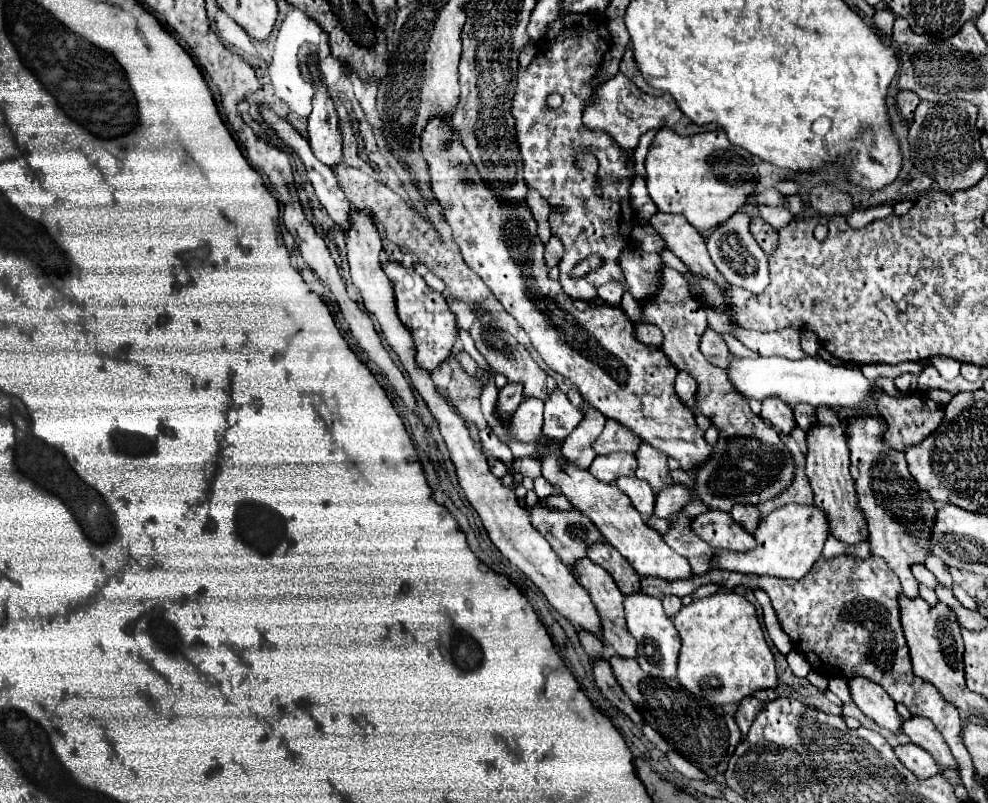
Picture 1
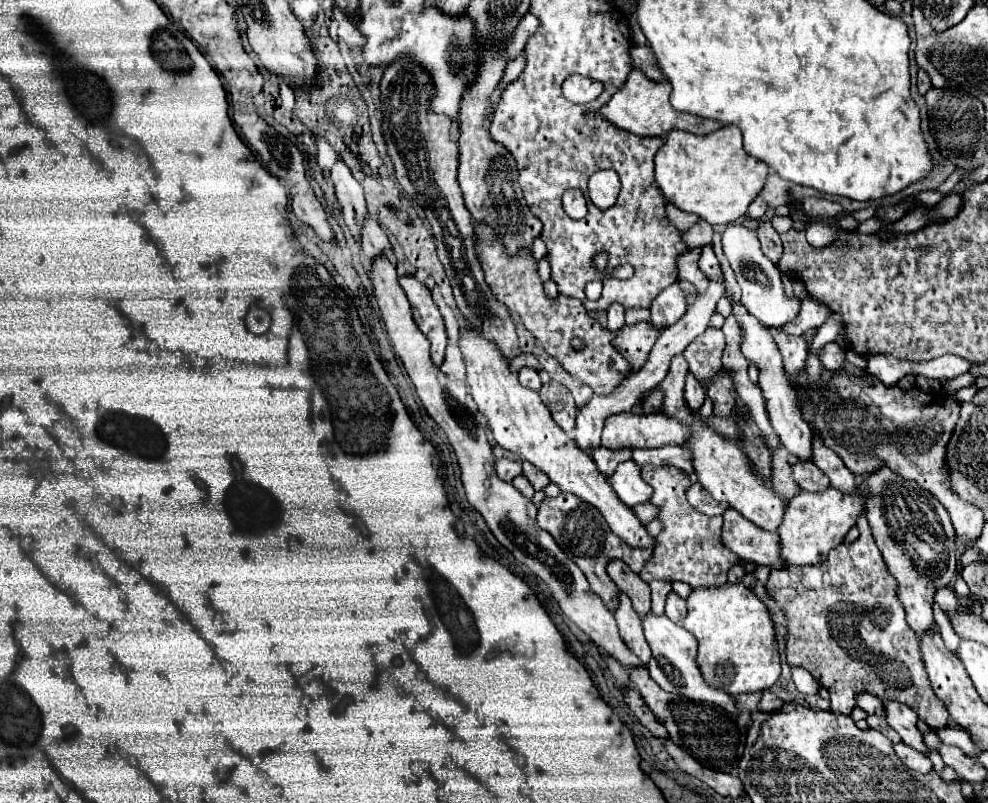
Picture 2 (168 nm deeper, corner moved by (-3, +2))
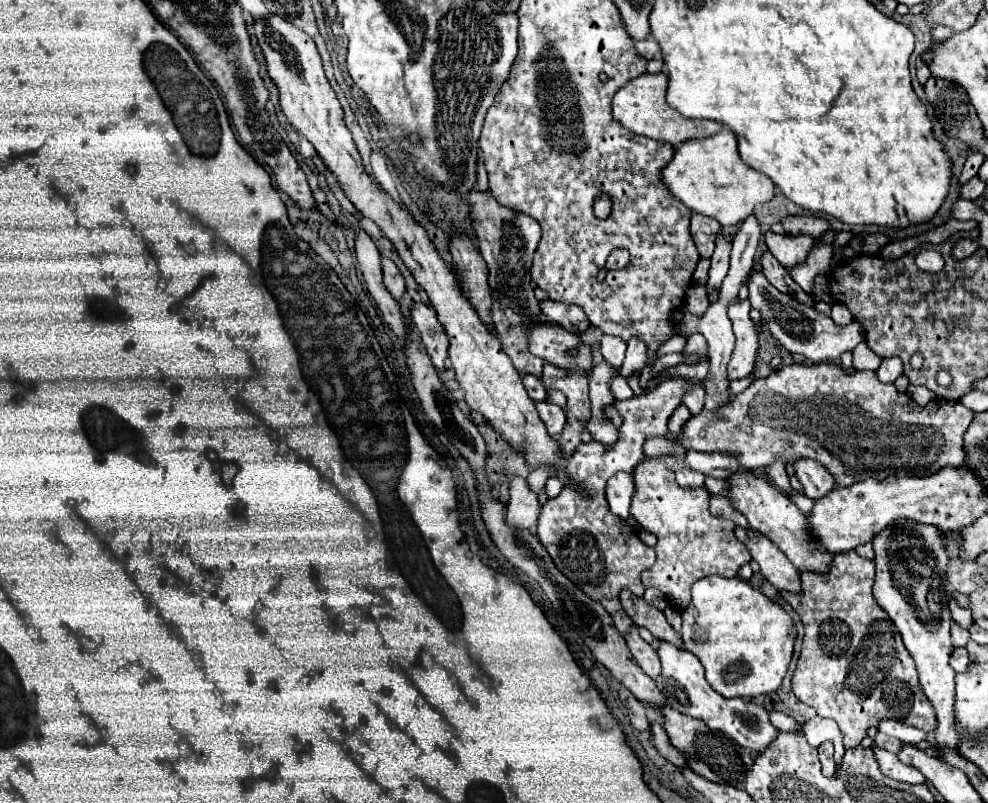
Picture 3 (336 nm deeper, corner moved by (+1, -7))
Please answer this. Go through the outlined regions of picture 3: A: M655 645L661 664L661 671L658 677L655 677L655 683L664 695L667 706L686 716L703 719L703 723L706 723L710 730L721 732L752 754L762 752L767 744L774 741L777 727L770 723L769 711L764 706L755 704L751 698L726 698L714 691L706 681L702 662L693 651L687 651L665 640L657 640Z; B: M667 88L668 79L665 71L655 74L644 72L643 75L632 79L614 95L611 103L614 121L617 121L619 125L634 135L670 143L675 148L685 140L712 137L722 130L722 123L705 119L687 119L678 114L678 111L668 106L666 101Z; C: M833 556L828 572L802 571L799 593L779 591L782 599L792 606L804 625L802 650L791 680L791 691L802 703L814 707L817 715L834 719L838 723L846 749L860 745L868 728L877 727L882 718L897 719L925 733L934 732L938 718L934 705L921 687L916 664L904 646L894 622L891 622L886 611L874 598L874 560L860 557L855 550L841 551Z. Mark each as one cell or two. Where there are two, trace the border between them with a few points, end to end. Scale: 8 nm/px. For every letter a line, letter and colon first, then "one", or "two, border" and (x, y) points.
A: one
B: one
C: one

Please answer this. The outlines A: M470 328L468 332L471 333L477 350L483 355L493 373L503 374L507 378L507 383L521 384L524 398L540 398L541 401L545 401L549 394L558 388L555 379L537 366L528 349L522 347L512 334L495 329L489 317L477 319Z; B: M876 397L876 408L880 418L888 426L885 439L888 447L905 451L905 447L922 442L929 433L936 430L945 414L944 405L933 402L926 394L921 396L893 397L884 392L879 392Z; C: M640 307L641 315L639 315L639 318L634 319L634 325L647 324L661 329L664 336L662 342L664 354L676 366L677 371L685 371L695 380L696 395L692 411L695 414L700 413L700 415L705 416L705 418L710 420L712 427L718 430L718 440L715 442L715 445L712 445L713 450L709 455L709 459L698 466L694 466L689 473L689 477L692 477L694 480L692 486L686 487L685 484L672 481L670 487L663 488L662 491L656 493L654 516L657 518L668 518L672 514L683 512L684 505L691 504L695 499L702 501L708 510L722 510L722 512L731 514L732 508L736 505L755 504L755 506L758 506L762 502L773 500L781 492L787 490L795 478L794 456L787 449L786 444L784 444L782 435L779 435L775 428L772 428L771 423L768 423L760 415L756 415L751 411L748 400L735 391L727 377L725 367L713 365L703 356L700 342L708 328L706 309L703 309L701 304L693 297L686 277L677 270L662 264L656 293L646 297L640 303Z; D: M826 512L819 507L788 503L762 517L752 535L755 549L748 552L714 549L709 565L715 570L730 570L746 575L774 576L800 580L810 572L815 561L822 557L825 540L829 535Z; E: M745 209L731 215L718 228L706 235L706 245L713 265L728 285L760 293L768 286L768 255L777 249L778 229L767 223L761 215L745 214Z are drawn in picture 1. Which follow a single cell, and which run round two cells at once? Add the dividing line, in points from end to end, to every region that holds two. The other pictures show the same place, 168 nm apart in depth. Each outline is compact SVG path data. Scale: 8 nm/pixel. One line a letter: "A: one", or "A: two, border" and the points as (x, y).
A: one
B: one
C: one
D: one
E: two, border (751, 215), (749, 217), (749, 231), (767, 255)

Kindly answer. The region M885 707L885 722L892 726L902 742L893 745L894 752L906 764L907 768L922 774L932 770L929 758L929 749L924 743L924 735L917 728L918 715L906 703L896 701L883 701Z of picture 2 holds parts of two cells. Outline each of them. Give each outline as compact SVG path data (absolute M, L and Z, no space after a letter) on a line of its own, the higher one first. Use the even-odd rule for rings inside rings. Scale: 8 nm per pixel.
M883 701L885 707L885 722L892 726L898 735L901 736L903 744L911 746L913 750L917 750L922 754L928 754L929 749L924 743L924 735L917 728L918 715L912 708L906 706L906 703L896 701Z
M899 742L899 744L893 745L894 752L902 760L903 764L906 764L907 768L919 772L922 774L928 774L932 770L932 762L928 754L922 754L913 750L911 746Z

